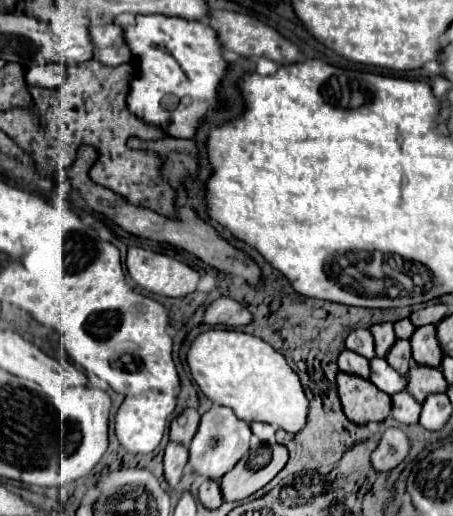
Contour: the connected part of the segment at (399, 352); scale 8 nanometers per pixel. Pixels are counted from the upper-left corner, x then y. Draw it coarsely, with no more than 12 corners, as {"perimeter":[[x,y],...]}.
{"perimeter":[[397,340],[387,362],[405,376],[411,368],[409,340]]}

